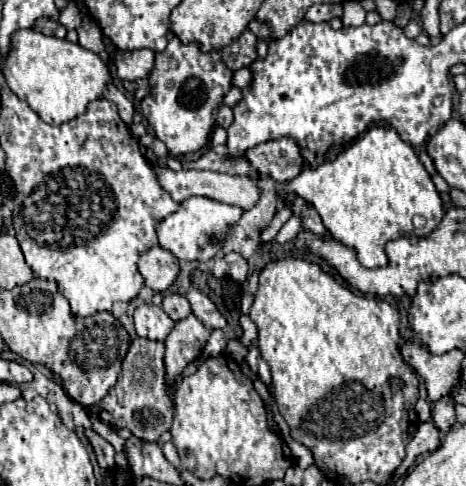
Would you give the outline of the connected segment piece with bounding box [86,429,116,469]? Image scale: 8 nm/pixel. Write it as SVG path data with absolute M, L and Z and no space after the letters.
M86 429L86 437L88 437L88 441L90 441L92 447L94 447L98 465L100 465L102 469L110 469L110 467L114 467L114 455L116 455L114 447L112 447L106 439L102 439L98 433L94 433L92 429Z

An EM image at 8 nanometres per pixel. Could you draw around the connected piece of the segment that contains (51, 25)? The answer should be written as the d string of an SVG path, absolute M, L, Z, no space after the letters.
M40 17L40 19L36 21L34 29L36 29L36 31L40 31L40 33L44 33L44 35L52 35L52 33L56 31L56 27L58 27L58 25L60 25L60 23L58 23L58 21L54 21L54 19Z

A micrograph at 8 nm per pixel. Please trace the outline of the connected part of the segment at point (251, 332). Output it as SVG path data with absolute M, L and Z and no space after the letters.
M241 314L239 323L243 329L243 336L239 341L241 341L243 346L249 348L253 345L257 345L257 327L250 317L248 315Z

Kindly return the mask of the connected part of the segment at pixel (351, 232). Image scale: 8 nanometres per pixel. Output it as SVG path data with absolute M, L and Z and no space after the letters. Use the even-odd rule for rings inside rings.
M372 127L356 141L346 145L346 149L338 155L338 159L322 163L316 169L304 169L296 179L288 181L286 187L280 187L282 193L298 193L304 201L312 203L312 207L320 213L328 233L346 247L356 249L358 261L364 267L386 267L388 257L384 253L384 245L390 239L412 237L412 235L428 235L432 233L444 215L442 199L438 189L432 183L432 177L420 163L414 149L400 139L400 135L390 127ZM422 217L424 225L414 227L414 219Z

